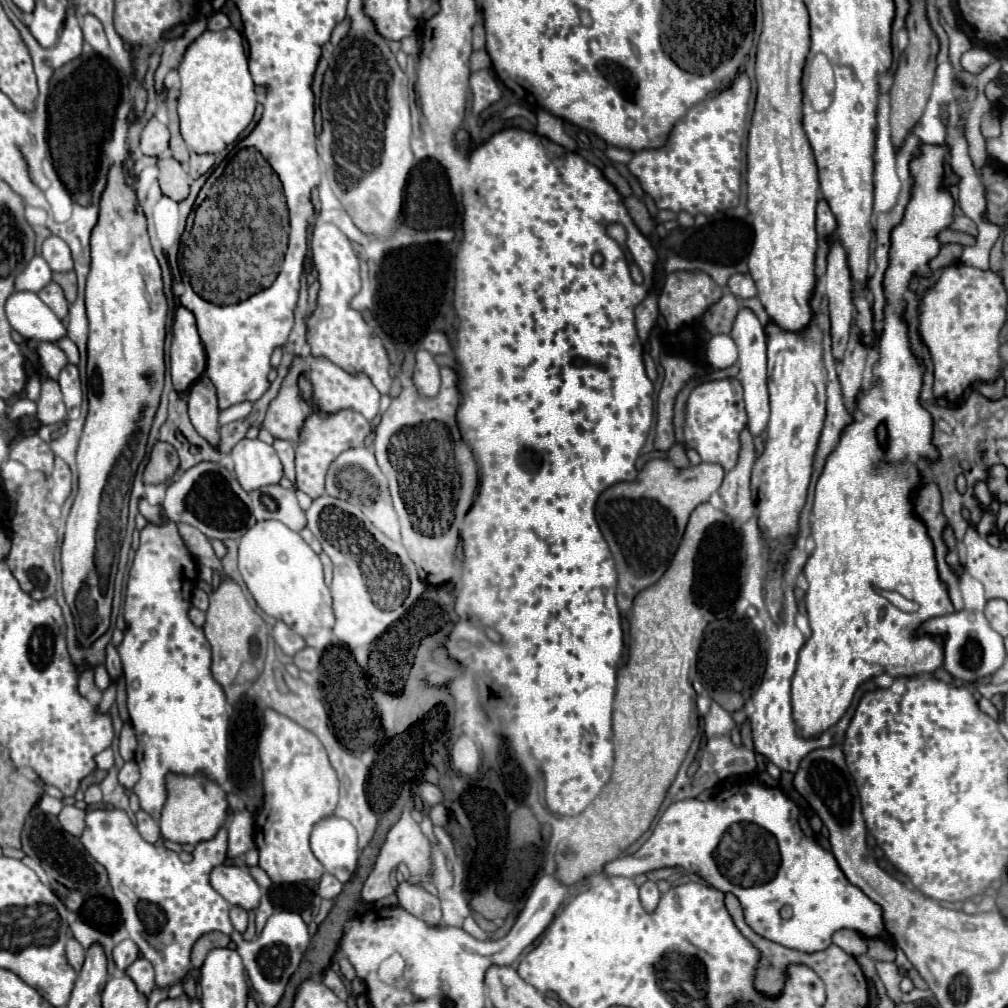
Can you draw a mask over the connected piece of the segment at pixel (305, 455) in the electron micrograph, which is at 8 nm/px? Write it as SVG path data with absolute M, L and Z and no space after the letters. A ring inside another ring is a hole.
M344 410L332 416L310 416L302 428L300 442L296 446L296 484L298 490L306 492L310 498L318 498L324 494L324 476L328 470L328 464L344 450L362 446L364 438L370 434L372 426L368 420L364 420L358 412Z

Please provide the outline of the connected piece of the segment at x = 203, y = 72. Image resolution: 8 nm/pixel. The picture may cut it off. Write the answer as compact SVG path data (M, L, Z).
M206 30L184 52L178 66L182 80L178 98L180 132L190 150L196 154L218 154L238 140L254 118L256 92L248 70L248 56L238 30Z

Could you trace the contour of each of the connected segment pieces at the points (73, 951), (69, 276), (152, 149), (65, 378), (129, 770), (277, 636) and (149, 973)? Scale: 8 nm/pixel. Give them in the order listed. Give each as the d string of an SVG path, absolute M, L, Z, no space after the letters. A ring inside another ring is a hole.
M70 938L70 940L66 942L66 958L68 958L70 966L72 966L76 972L80 972L82 964L84 964L84 948L82 948L74 938Z
M54 272L54 282L58 282L66 294L66 300L76 300L76 274L70 272Z
M154 116L148 120L148 124L142 130L140 152L146 156L160 156L168 148L168 140L170 140L168 128L162 122L158 122L158 118Z
M66 364L58 376L58 384L64 394L64 404L66 408L74 408L82 402L82 388L80 388L80 376L78 368L74 364Z
M126 762L118 774L118 780L124 788L132 788L138 782L138 766L134 762Z
M276 622L276 626L272 628L272 634L274 642L280 646L280 650L288 656L294 656L298 650L302 650L306 646L304 638L298 636L296 632L292 632L284 622Z
M140 956L138 960L134 960L134 962L126 968L126 974L134 980L136 988L138 988L142 994L150 996L150 992L152 992L154 986L156 986L156 982L154 982L154 968L152 968L152 964L150 964L146 958Z

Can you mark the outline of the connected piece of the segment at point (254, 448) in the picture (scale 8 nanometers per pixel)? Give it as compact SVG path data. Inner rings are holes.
M242 438L232 448L230 456L234 460L236 478L246 492L268 484L278 484L284 476L276 450L258 438Z

